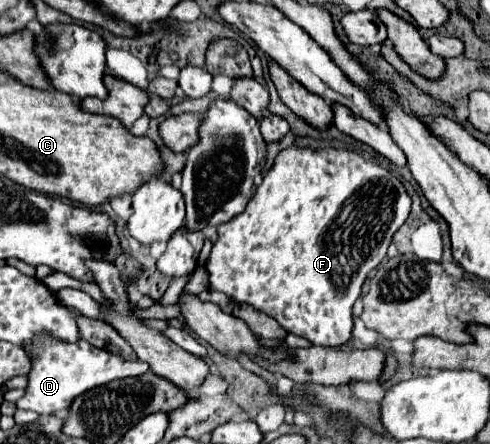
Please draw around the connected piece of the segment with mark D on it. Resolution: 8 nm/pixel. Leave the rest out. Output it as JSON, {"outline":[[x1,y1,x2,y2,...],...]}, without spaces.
{"outline":[[79,339,77,343,35,343,33,347,41,347,41,351,37,351,37,359,31,361,27,395,17,401,17,407,35,411,39,415,51,415,67,409,77,395,93,387,105,385,115,379,137,377,149,371,149,365,143,361,127,361,119,355,97,349,83,339]]}

